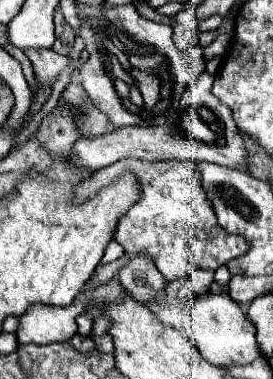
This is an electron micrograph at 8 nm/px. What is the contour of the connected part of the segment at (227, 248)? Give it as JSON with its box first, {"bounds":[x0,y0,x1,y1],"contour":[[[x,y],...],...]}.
{"bounds":[71,159,247,281],"contour":[[[123,159],[107,169],[99,169],[83,183],[75,185],[71,205],[81,205],[95,197],[103,187],[115,183],[125,173],[135,175],[141,197],[135,201],[127,213],[123,213],[115,229],[115,241],[123,245],[125,253],[145,253],[153,259],[157,269],[165,275],[167,281],[183,279],[191,271],[199,267],[217,269],[225,261],[231,261],[247,251],[247,241],[243,237],[235,237],[219,227],[215,221],[215,213],[203,187],[199,187],[199,171],[195,169],[195,161],[131,161]]]}

